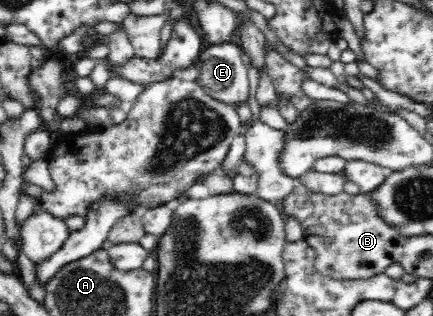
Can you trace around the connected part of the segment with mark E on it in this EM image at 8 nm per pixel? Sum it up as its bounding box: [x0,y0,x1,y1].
[199,43,250,109]

